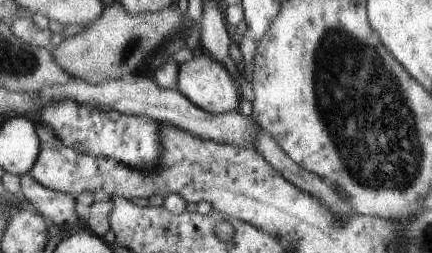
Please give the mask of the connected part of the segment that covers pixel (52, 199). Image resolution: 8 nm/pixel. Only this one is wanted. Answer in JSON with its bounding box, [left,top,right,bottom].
[21,174,78,229]

